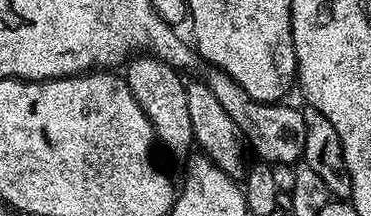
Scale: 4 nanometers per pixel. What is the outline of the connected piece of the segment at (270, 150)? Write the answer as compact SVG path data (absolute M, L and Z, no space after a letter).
M210 67L205 71L207 72L204 74L206 86L210 88L212 95L216 95L216 99L220 99L220 107L224 107L228 115L232 115L232 119L240 127L245 144L253 152L255 149L262 156L259 158L263 162L275 167L281 165L290 167L303 160L306 124L301 108L293 109L292 106L286 105L287 103L257 101L252 99L252 95L248 95L248 91L244 91L244 87L240 87L240 83L236 83L236 79L229 77L223 69Z

